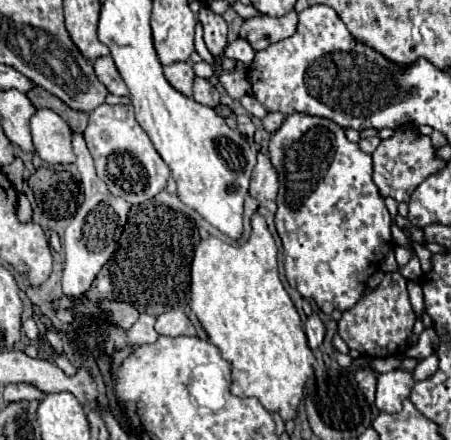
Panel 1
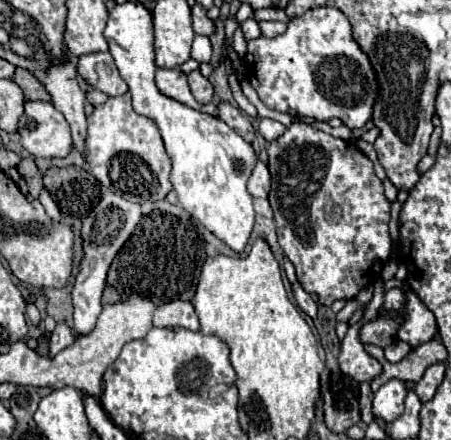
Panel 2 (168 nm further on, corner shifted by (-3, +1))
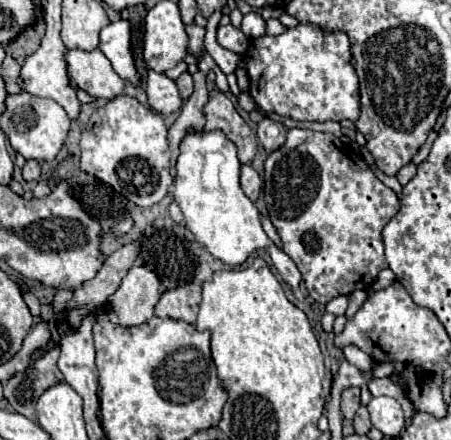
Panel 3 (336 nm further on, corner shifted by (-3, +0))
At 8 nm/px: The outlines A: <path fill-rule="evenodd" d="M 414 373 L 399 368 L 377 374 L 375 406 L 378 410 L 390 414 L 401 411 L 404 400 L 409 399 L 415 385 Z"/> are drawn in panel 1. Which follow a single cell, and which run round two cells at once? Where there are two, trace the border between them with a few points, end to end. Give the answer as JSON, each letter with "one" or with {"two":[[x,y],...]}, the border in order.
{"A":"one"}

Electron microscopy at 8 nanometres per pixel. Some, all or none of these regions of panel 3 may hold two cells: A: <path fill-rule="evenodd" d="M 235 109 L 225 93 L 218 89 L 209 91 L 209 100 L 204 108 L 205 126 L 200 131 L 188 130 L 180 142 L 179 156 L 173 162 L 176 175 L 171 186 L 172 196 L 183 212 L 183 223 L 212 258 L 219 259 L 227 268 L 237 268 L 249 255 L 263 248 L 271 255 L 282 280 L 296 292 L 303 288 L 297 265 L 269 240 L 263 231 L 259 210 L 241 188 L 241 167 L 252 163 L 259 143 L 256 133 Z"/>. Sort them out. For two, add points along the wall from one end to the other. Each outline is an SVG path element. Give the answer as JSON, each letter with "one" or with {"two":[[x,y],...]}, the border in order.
{"A":{"two":[[202,129],[205,131],[221,130],[234,143],[241,165]]}}

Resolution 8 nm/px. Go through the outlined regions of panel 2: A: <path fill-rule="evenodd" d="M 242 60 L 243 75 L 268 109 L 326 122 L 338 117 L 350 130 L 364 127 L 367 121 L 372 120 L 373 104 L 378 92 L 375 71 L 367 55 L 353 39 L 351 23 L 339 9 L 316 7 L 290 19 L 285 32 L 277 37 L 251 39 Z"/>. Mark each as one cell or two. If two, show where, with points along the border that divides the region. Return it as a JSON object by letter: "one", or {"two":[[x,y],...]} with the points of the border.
{"A":"one"}

